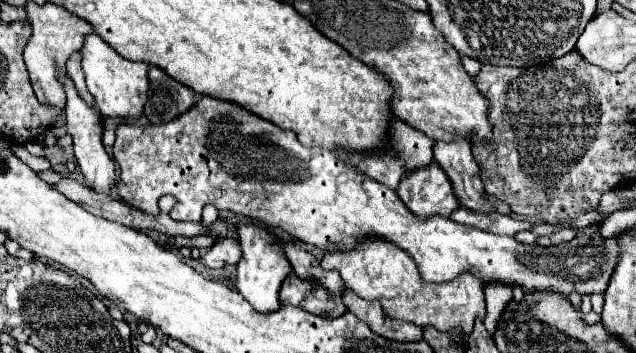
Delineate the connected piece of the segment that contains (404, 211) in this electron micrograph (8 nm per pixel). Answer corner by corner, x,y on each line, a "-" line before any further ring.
202,96
202,100
198,100
188,112
166,124
150,124
144,120
122,122
116,128
114,160
120,164
120,198
148,214
160,214
158,200
166,194
172,194
176,198
176,204
170,210
172,220
200,222
202,208
212,202
218,210
232,210
242,216
256,218
266,226
282,228
290,236
326,250
332,246
338,250
350,250
362,236
382,236
406,250
418,264
422,278
428,282
448,282
470,270
476,276
482,276
484,282
496,280
506,284
520,284
524,290
556,290
568,296
574,286
578,294
602,294
618,258
616,240
604,240
600,230
582,228
576,230
576,238
572,242
542,248
522,246
510,236
494,236
444,216
418,218
406,208
394,190
376,180
370,180
366,174
360,174
350,164
336,158
334,150
306,148
298,142
292,130
284,130
234,102
226,102
214,96

